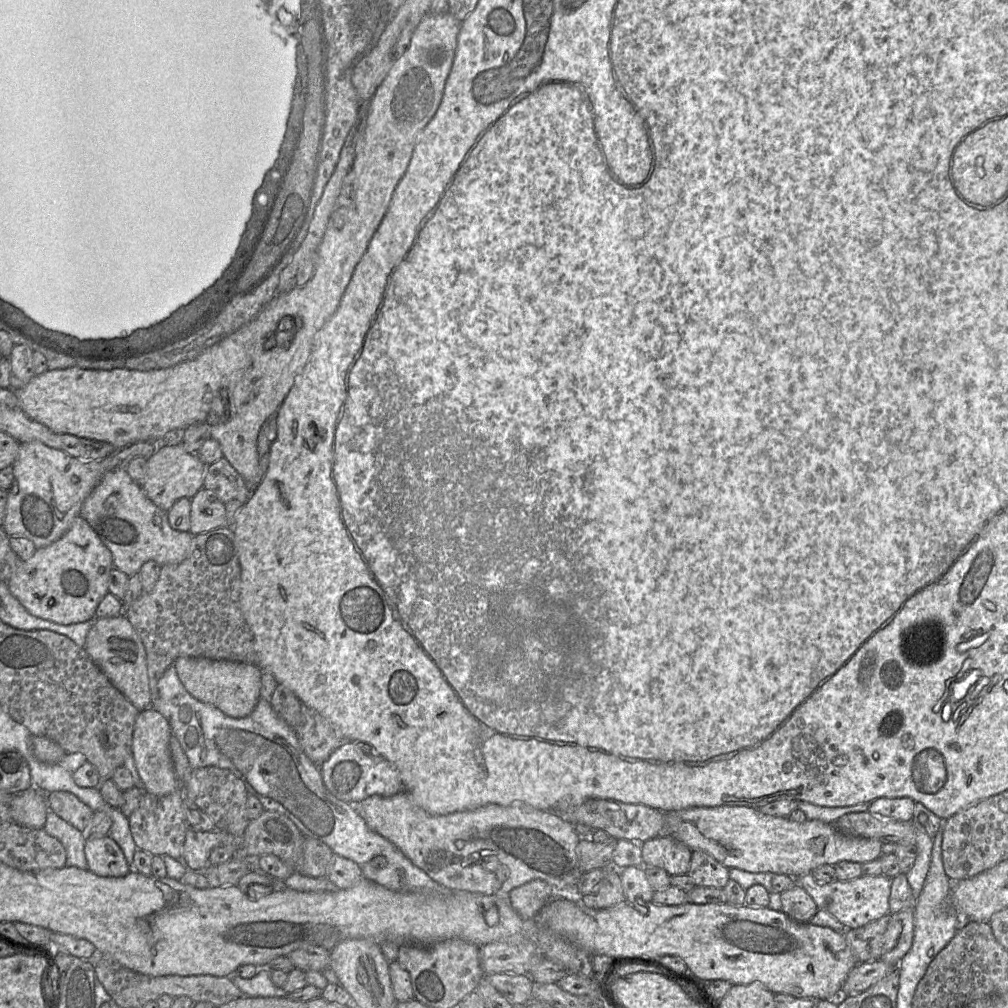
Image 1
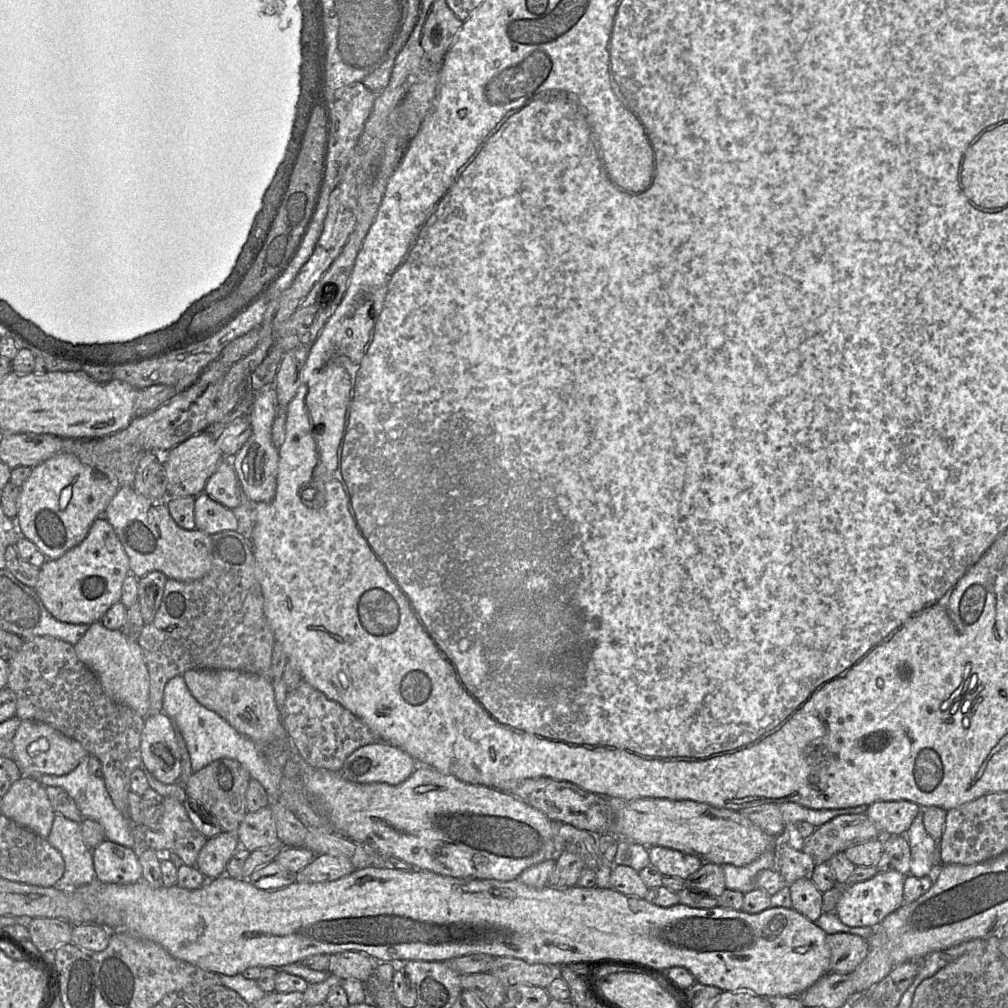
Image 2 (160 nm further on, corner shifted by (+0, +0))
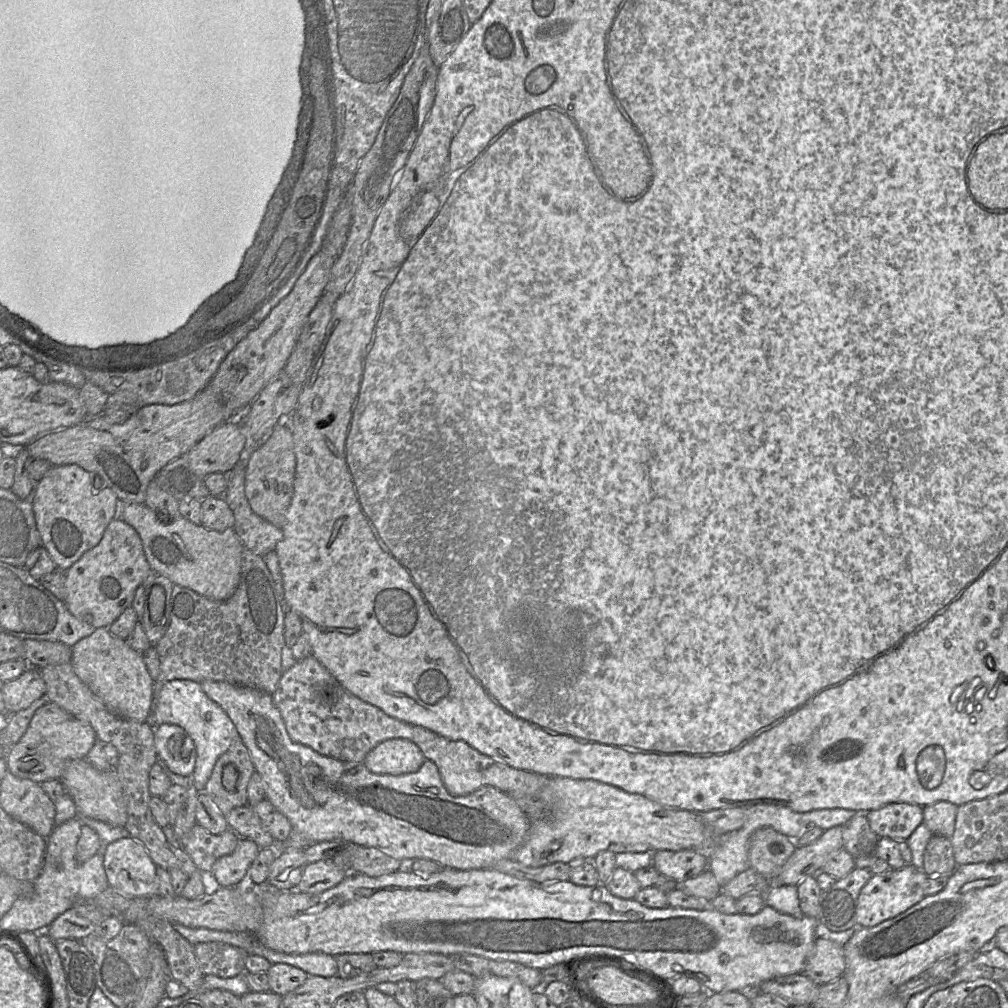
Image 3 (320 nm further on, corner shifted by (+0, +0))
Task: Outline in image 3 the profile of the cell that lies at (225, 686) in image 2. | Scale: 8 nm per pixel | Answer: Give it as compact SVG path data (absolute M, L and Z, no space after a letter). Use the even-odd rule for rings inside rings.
M204 680L200 685L206 695L216 702L234 723L240 738L249 751L255 771L260 775L263 781L266 800L289 820L295 832L302 834L311 843L333 841L348 842L361 847L377 848L390 857L401 860L404 863L416 859L425 859L438 863L444 869L471 870L491 868L499 860L513 858L515 852L520 848L527 837L531 822L523 808L514 798L495 787L483 786L470 794L453 796L444 786L437 766L433 762L427 760L417 772L411 774L391 776L371 773L363 763L348 763L336 760L320 755L309 747L293 742L287 733L279 710L273 703L271 694L251 687L235 685L223 681Z

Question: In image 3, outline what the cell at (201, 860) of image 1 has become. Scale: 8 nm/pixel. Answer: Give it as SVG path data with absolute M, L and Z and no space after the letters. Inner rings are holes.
M240 837L233 853L217 859L212 867L215 885L231 887L244 884L247 871L260 848L250 839Z

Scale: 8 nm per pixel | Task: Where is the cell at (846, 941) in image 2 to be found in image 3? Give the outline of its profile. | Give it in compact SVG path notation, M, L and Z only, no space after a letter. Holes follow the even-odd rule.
M816 938L802 973L818 985L824 985L841 977L844 970L843 946L829 939Z

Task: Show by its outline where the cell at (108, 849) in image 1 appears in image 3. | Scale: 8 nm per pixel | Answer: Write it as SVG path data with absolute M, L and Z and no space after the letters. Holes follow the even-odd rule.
M130 836L102 848L109 886L128 897L158 895L156 864L145 847Z

